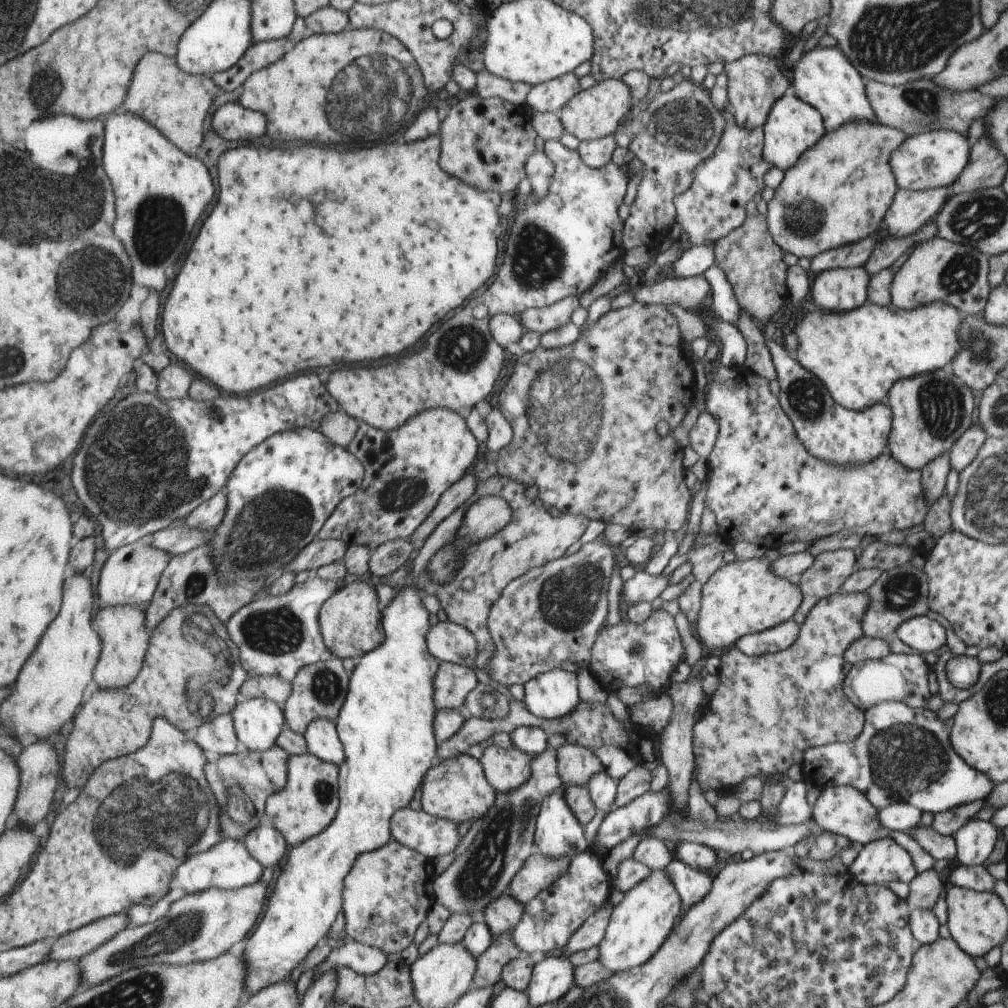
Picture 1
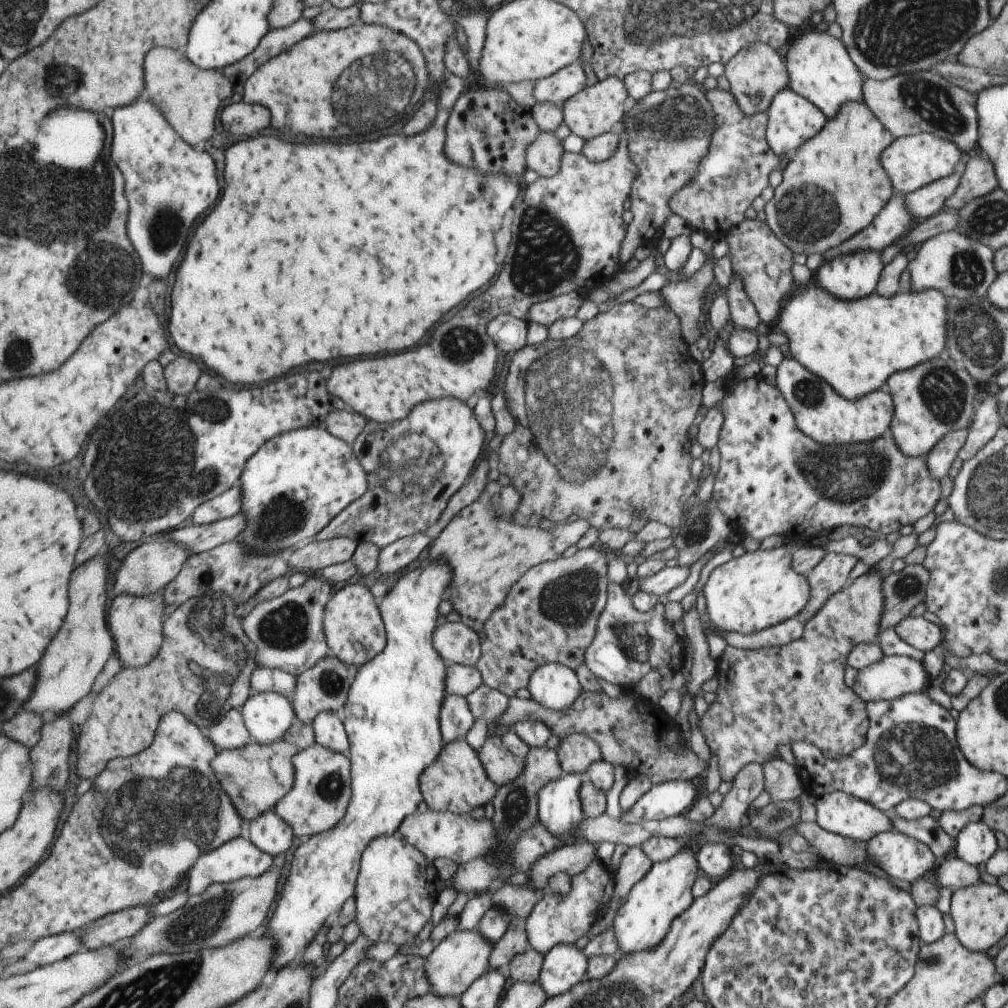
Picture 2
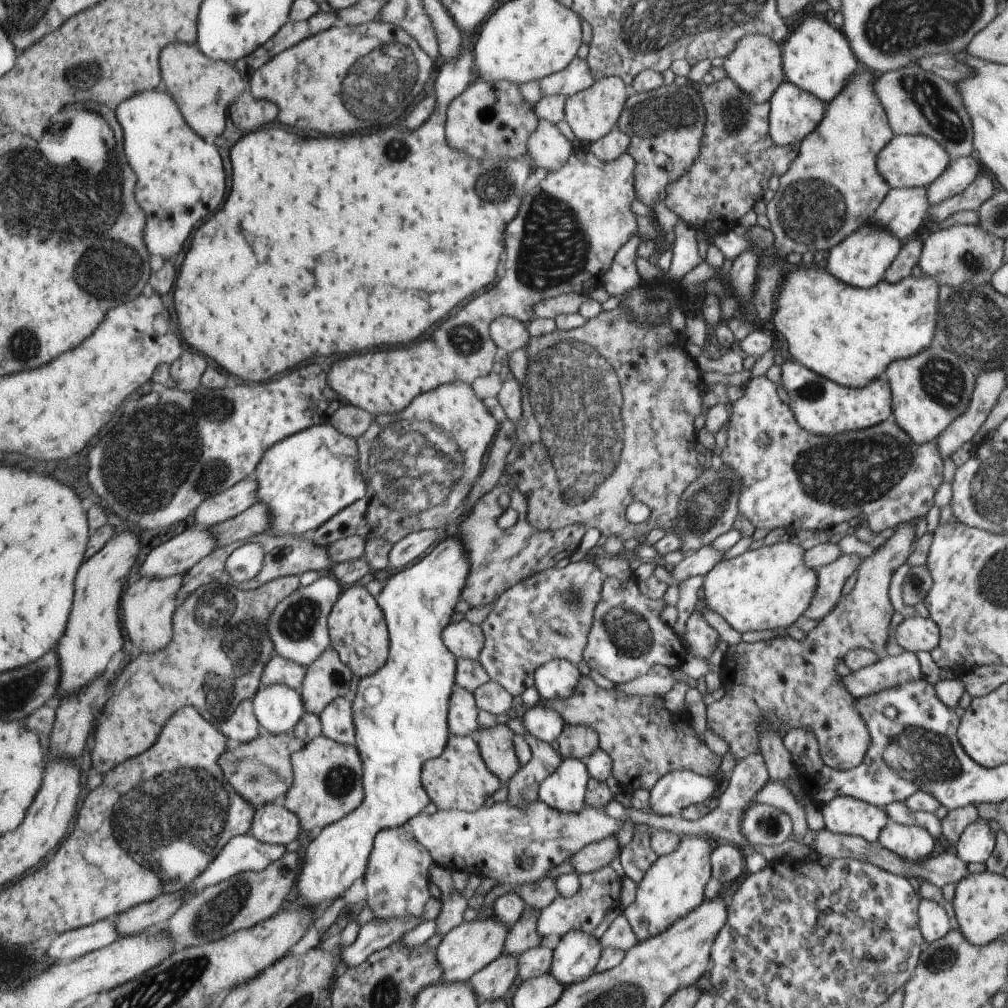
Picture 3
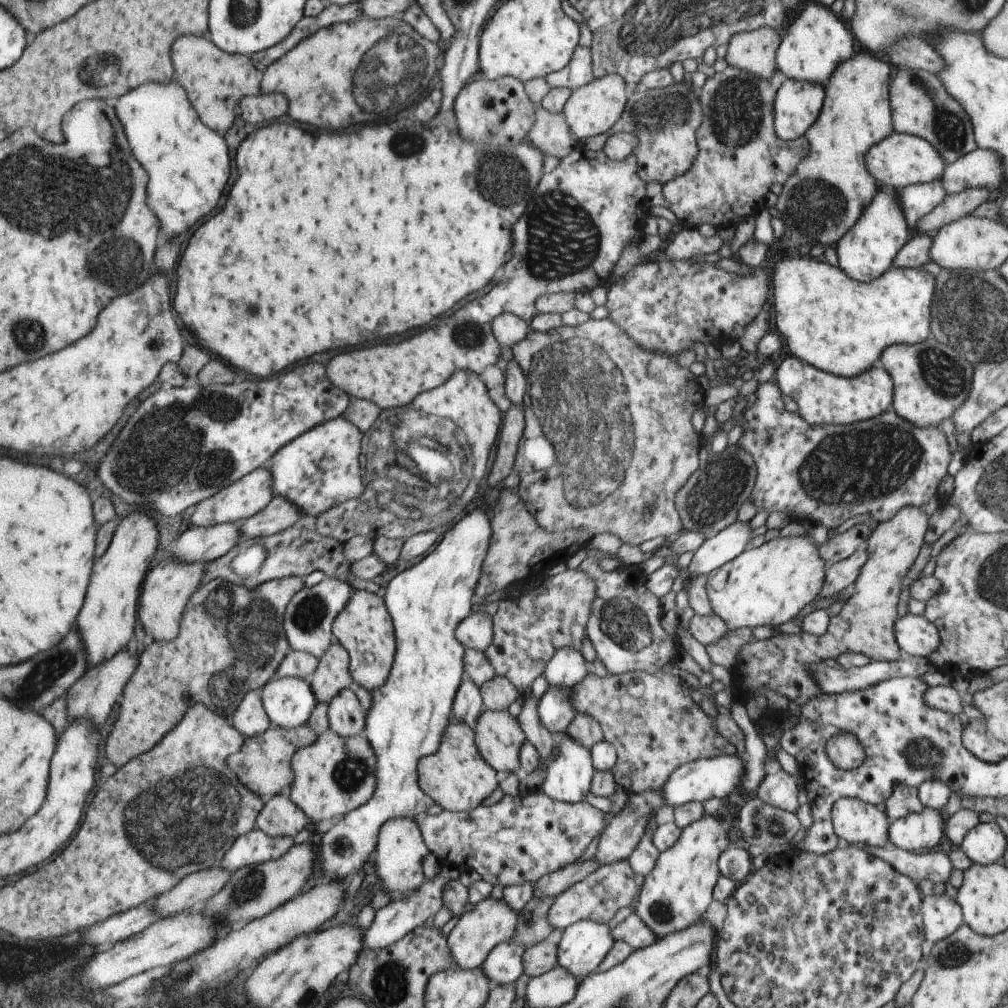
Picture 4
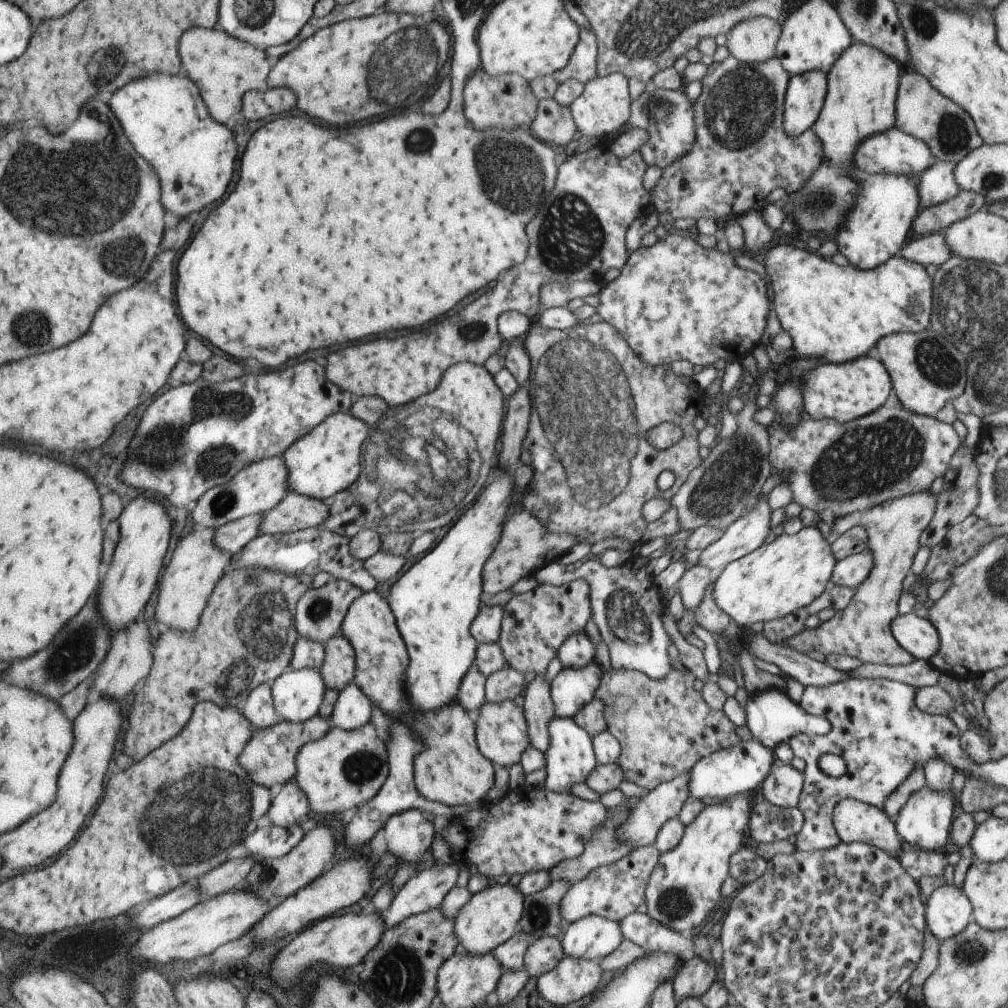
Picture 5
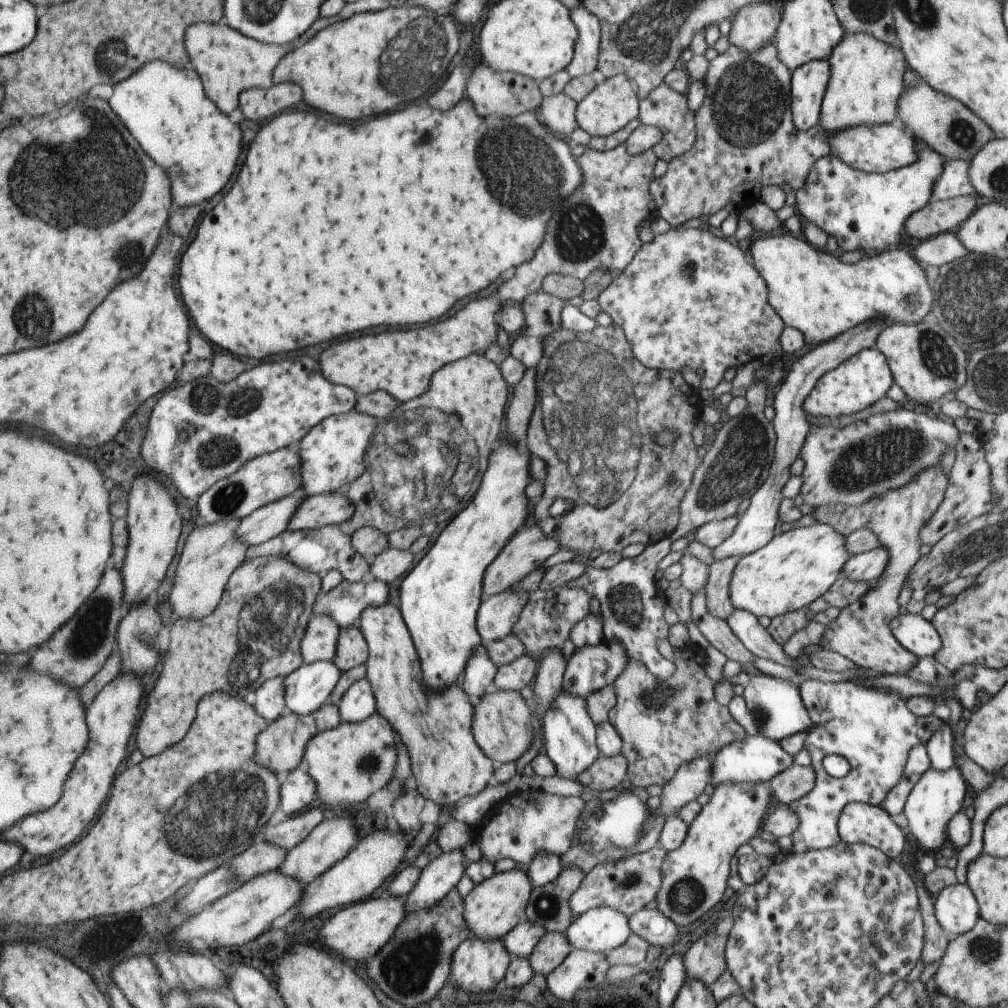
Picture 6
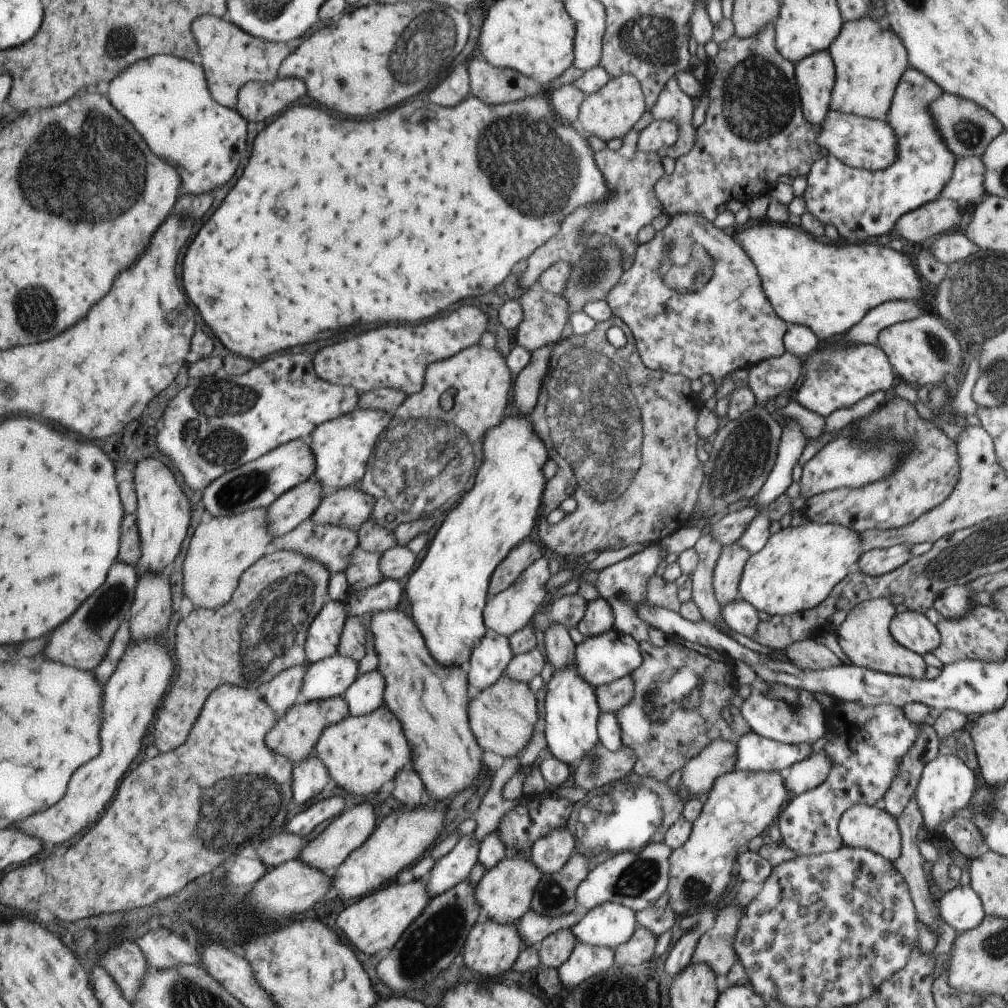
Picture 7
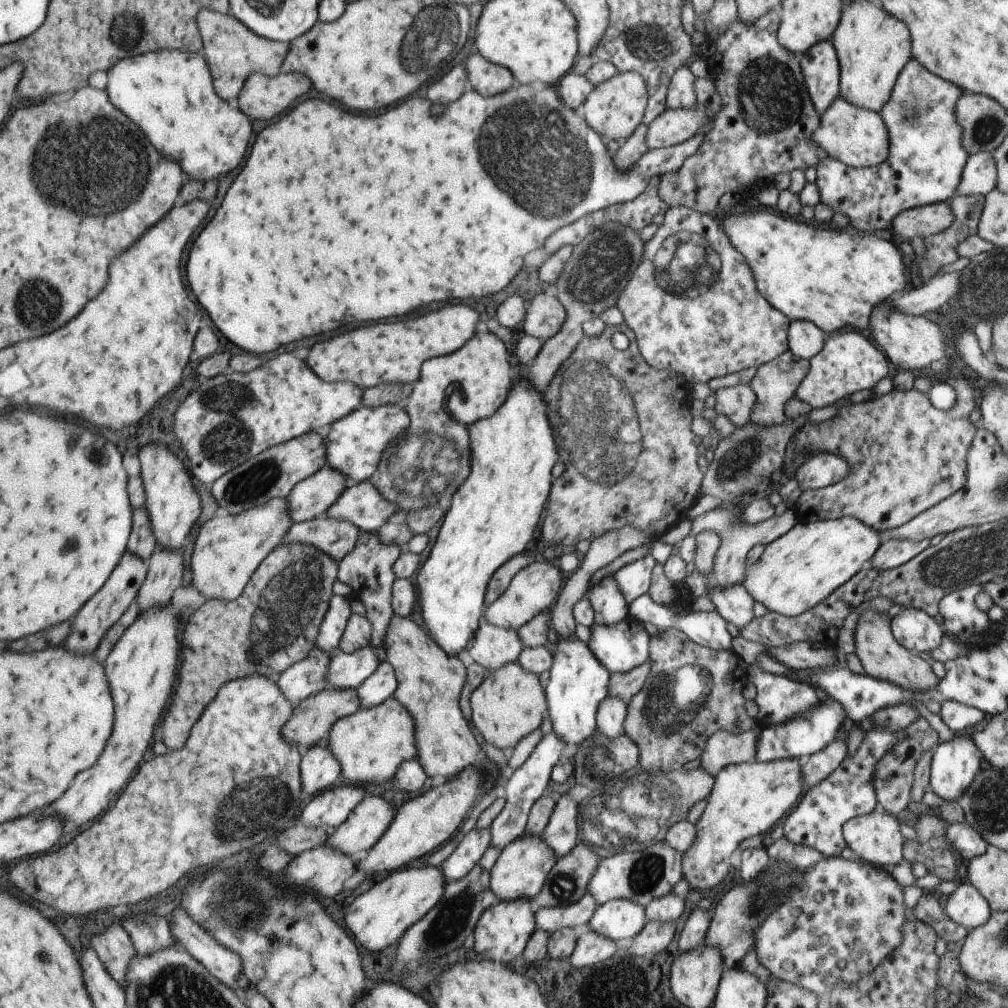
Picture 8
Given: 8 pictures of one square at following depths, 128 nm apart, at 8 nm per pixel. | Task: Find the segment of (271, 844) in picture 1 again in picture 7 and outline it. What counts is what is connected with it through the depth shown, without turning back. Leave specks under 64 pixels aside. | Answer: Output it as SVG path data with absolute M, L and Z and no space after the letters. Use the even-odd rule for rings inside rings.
M318 753L300 762L294 771L294 804L306 806L316 800L326 786L332 782L328 766L322 762Z

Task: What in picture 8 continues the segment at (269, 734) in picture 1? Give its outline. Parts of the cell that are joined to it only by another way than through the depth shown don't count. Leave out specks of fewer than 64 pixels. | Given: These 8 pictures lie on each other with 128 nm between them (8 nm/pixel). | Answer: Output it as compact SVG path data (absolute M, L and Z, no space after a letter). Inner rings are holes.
M366 644L360 651L347 653L336 652L334 662L330 666L329 688L358 688L366 678L374 674L380 661L384 660L386 652L383 649L376 650L370 644Z

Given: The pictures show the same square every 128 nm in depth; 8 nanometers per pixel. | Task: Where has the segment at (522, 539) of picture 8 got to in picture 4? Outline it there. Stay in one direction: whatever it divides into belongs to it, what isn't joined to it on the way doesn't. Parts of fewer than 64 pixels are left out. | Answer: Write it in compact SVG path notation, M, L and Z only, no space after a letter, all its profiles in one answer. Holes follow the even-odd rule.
M476 508L472 509L445 532L444 538L438 542L438 546L430 551L430 554L418 564L412 566L394 576L386 586L386 594L383 597L385 604L393 618L393 628L396 630L397 658L394 660L394 676L386 680L386 688L378 691L372 690L372 706L368 710L369 715L364 734L370 736L370 744L374 744L374 752L378 752L378 792L374 792L374 798L368 803L358 807L358 810L350 812L336 821L335 825L323 836L321 849L322 869L328 880L348 880L359 872L366 862L366 858L376 848L378 830L390 819L397 818L421 818L426 810L436 804L432 802L424 789L418 786L418 760L424 756L430 756L438 752L441 740L444 738L452 700L460 684L462 676L462 656L464 656L464 644L457 638L457 628L470 614L470 600L474 594L474 586L478 586L478 574L482 570L482 560L486 558L488 545L492 538L492 528L488 524L488 518L484 512Z

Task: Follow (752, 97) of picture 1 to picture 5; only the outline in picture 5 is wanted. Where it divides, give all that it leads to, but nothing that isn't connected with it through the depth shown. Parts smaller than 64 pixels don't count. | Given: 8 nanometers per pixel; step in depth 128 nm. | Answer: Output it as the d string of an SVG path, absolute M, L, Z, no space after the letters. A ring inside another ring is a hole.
M756 16L754 19L744 20L733 27L726 35L726 45L729 54L736 57L737 60L746 64L762 63L773 59L777 54L776 44L780 42L780 38L780 26L776 24L776 19L771 19L770 16Z

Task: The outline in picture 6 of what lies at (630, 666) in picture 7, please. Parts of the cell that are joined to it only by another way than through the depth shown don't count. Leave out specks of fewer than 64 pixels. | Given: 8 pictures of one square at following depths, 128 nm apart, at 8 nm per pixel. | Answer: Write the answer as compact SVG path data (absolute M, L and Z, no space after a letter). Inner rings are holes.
M604 640L596 646L575 648L566 666L562 688L586 698L592 692L616 682L629 662L630 658L618 640L612 643Z

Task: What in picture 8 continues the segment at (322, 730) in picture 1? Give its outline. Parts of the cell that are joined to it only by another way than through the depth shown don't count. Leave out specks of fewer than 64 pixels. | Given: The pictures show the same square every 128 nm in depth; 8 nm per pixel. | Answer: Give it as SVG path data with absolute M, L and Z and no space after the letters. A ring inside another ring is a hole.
M388 660L380 661L374 674L357 688L358 700L362 702L361 708L377 707L384 703L397 692L399 686L394 666Z

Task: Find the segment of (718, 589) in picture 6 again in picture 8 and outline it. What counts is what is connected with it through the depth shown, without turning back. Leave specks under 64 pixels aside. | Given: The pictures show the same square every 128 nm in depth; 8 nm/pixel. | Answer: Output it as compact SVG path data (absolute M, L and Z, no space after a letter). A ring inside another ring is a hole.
M736 496L734 500L726 500L720 506L713 510L706 511L697 516L692 522L692 529L688 535L696 536L702 531L716 531L721 538L720 548L715 556L715 564L713 566L714 583L717 583L720 588L728 588L734 584L740 584L745 580L747 574L747 557L749 550L754 548L757 544L766 546L774 540L778 540L782 535L786 534L798 522L794 509L788 508L780 516L773 515L758 522L758 524L746 524L742 520L742 512L746 507L741 505L742 496Z

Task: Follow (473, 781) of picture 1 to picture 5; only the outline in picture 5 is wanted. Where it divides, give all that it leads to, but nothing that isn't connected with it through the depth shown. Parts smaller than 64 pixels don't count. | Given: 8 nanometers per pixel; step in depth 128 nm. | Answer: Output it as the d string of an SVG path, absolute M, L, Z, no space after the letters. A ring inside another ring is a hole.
M375 590L365 591L350 609L342 631L357 649L357 675L354 682L360 685L373 705L377 705L386 716L392 718L396 714L398 720L410 722L410 728L420 734L428 748L414 758L414 764L418 764L418 792L426 800L446 806L468 806L478 802L488 805L486 796L490 796L490 792L494 792L494 784L498 784L498 764L478 752L476 712L470 712L470 708L465 708L458 702L448 704L446 708L442 708L442 712L424 712L424 716L418 716L416 720L410 716L410 708L404 700L408 696L404 692L408 679L404 678L404 674L409 672L409 668L406 668L408 648L404 646L405 640L389 601L381 598Z

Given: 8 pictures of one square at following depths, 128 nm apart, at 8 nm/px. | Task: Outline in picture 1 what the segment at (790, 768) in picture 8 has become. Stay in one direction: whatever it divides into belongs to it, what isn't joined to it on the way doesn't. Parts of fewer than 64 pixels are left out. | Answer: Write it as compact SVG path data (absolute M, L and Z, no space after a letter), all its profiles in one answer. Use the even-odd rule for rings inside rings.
M662 869L652 871L646 880L624 893L623 900L614 907L598 945L597 958L612 973L630 971L648 963L675 932L676 921L683 914L683 901L670 878Z

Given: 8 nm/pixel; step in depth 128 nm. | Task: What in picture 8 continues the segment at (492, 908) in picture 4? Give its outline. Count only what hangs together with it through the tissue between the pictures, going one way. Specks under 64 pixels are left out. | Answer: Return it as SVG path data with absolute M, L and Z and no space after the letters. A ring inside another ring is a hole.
M520 836L501 849L498 860L490 870L491 889L497 894L499 901L512 902L512 900L518 899L532 901L537 894L540 894L542 886L557 860L558 854L546 840L542 840L542 836Z

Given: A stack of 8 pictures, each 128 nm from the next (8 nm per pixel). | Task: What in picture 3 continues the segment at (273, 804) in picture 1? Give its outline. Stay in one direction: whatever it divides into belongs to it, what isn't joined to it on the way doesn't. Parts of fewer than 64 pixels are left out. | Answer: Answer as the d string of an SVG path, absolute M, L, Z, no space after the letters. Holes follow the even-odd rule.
M322 735L293 756L295 783L283 800L288 810L300 816L304 830L329 827L334 822L340 822L364 802L365 790L362 792L362 786L365 786L365 764L358 752L357 745L340 744Z

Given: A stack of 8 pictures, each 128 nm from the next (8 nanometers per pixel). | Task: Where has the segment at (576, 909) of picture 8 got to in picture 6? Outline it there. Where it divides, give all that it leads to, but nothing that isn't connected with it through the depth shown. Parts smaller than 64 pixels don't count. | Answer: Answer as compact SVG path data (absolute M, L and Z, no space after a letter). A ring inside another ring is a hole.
M526 920L510 930L503 940L512 957L529 958L538 941L546 933L546 928Z

